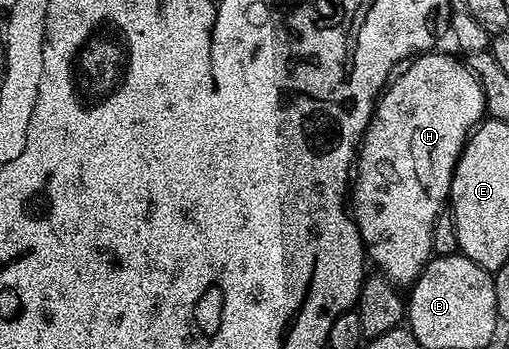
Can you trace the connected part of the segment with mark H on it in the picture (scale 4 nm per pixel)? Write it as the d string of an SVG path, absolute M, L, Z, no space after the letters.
M424 53L412 58L390 80L389 86L377 100L371 124L357 152L357 174L353 179L353 218L370 262L372 259L384 277L396 285L414 283L432 259L433 229L437 217L444 214L451 198L455 166L463 147L475 128L483 122L487 110L479 79L471 72L470 66L464 60L462 63L451 55L439 54Z

